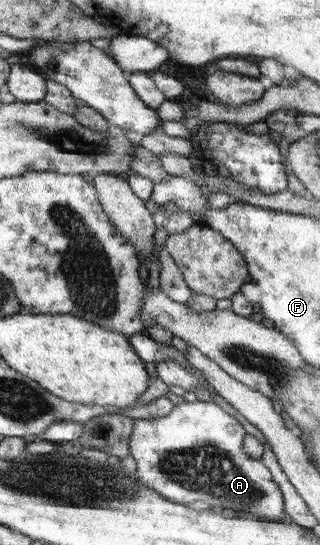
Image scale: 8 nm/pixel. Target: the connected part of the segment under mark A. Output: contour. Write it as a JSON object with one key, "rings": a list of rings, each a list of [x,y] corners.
{"rings":[[[184,401],[162,418],[136,420],[130,439],[135,476],[160,497],[178,504],[202,501],[211,507],[231,508],[238,515],[253,514],[268,522],[286,521],[282,490],[269,467],[243,449],[246,435],[244,426],[218,404]]]}

